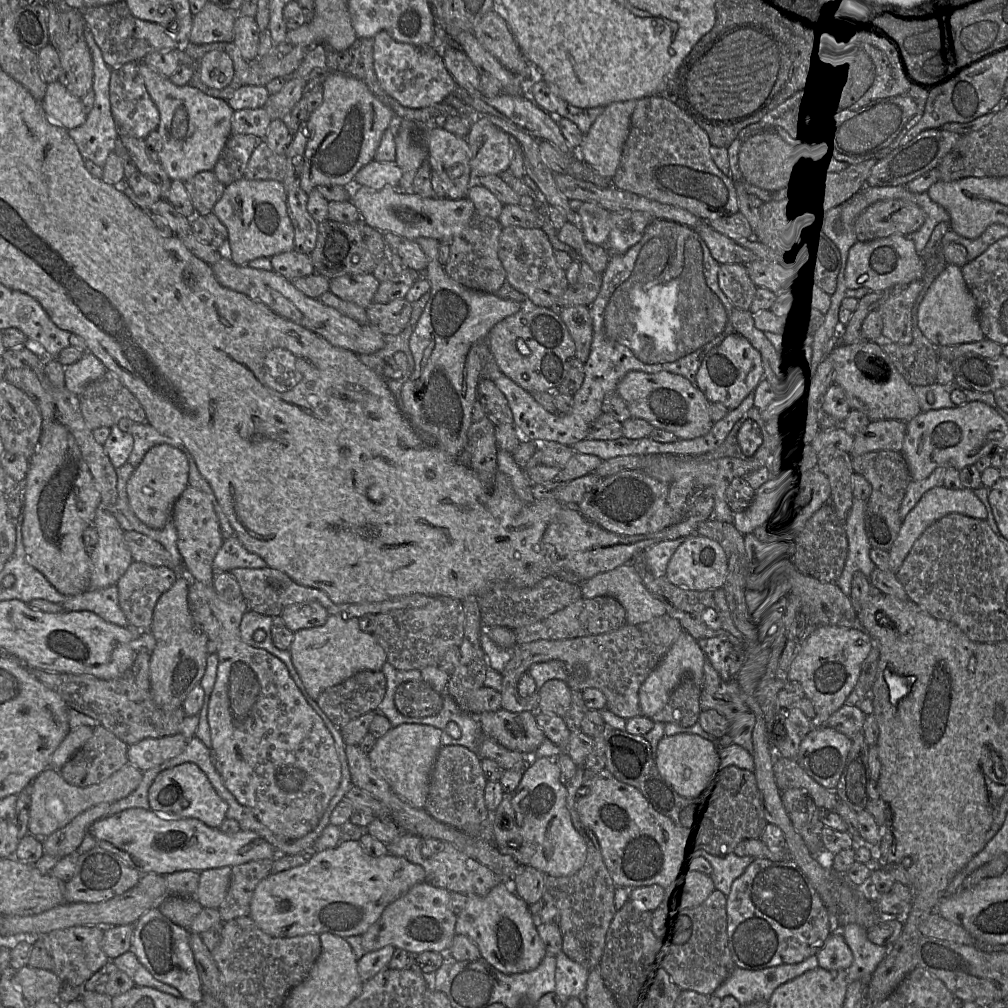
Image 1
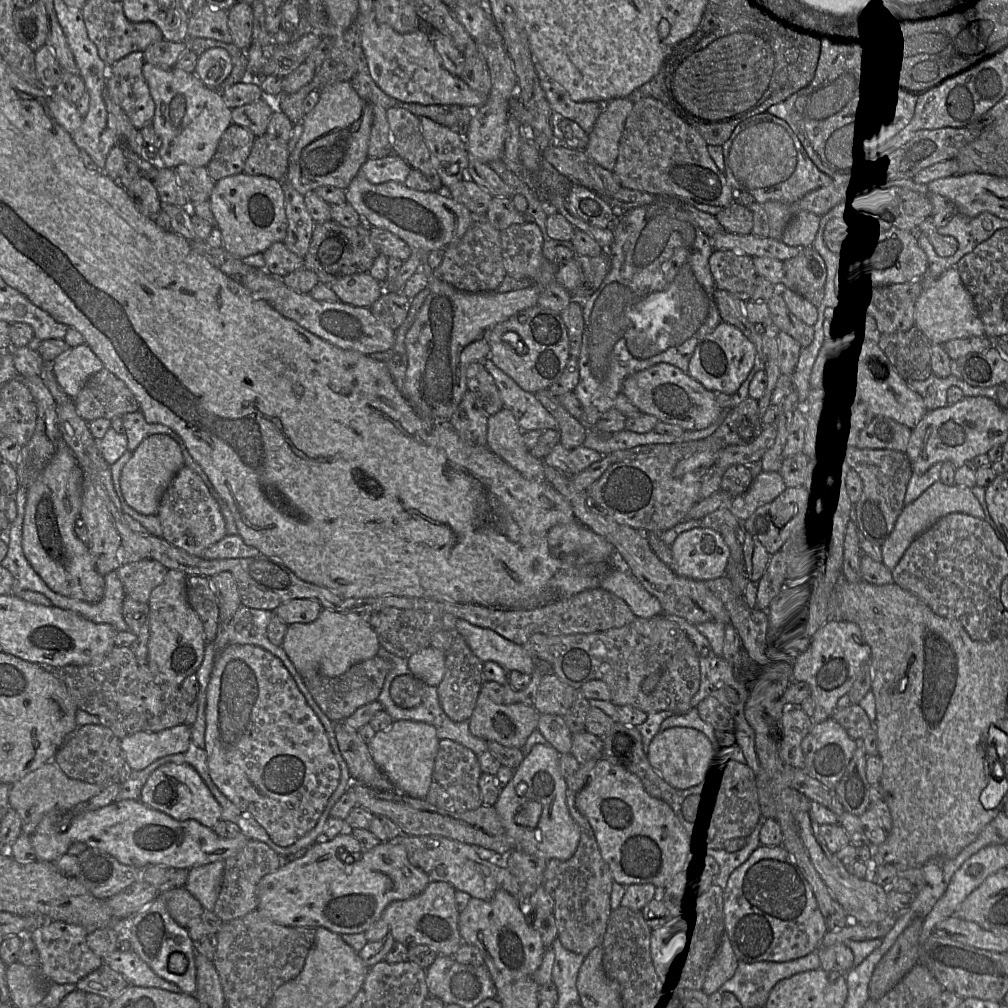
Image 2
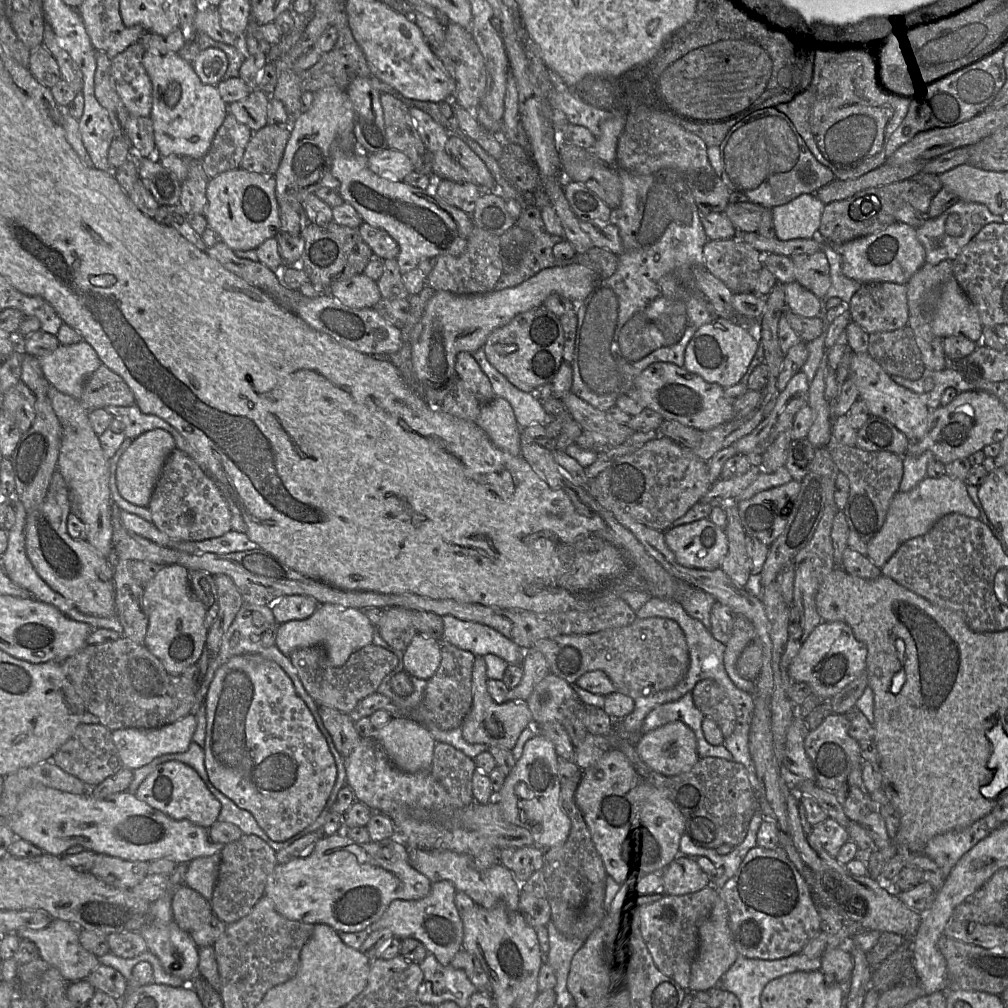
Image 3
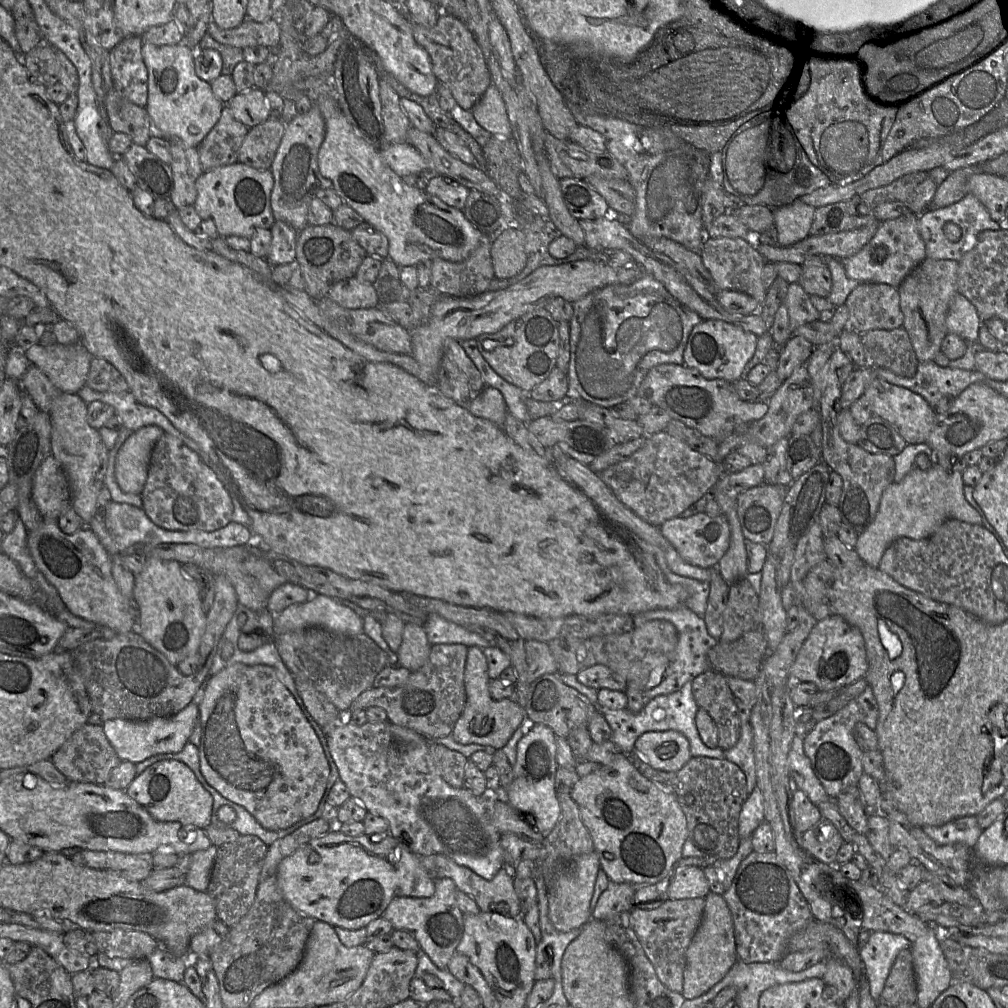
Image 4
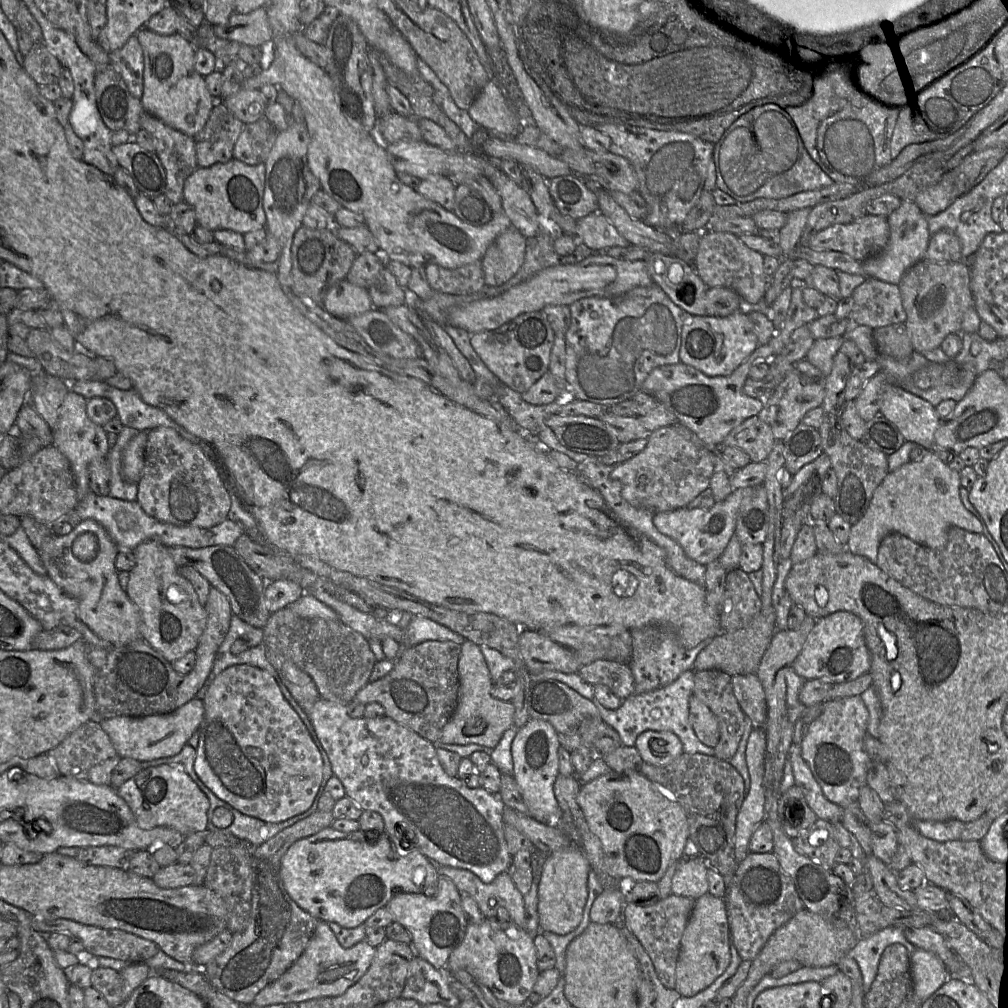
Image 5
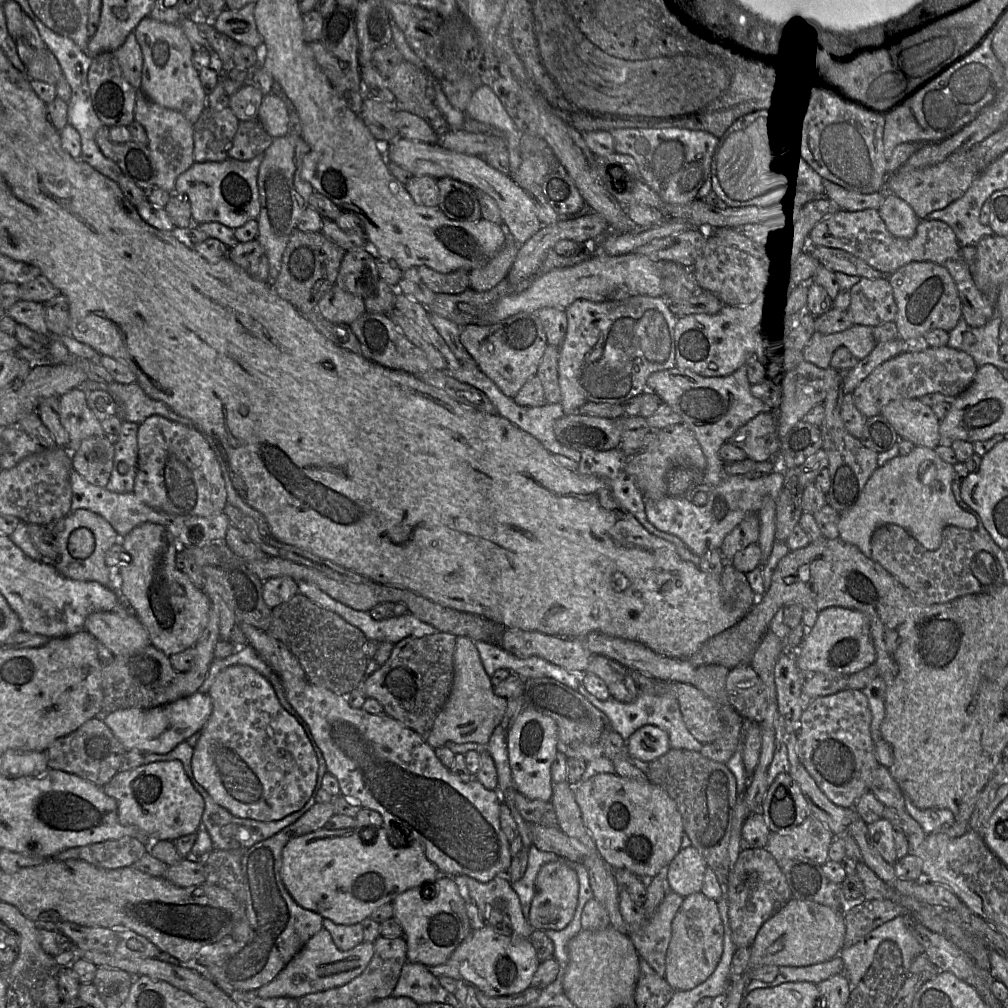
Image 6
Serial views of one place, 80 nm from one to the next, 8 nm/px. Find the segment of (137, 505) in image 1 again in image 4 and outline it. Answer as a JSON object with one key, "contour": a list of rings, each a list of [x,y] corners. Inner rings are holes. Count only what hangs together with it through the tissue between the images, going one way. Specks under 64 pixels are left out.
{"contour":[[[145,426],[135,431],[121,446],[115,462],[115,477],[123,492],[141,494],[152,450],[164,433],[159,426]]]}

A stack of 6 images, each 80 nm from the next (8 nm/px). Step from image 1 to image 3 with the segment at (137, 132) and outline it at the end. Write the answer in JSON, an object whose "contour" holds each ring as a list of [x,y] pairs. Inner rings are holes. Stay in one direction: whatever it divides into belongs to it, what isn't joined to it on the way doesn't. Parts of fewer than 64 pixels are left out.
{"contour":[[[140,42],[134,43],[111,60],[112,78],[116,93],[128,113],[136,117],[150,117],[152,109],[152,84],[142,64],[145,51]]]}

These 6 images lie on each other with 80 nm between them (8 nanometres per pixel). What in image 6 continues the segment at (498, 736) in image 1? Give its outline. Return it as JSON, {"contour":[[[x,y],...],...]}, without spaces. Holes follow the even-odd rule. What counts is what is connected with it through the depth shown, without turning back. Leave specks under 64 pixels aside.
{"contour":[[[457,637],[454,651],[454,676],[450,695],[437,715],[426,742],[434,749],[446,743],[476,743],[487,746],[507,709],[507,700],[497,696],[491,678],[485,672],[479,652],[472,640]]]}

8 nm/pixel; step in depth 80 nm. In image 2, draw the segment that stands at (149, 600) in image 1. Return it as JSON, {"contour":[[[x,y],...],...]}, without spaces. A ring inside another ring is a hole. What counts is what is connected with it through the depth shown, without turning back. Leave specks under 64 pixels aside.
{"contour":[[[142,559],[121,565],[117,574],[125,595],[148,604],[151,592],[163,582],[168,570],[156,560]]]}

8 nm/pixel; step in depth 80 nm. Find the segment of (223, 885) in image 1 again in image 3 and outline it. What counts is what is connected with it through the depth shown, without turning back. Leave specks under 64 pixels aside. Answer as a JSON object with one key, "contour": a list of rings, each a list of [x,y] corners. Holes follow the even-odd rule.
{"contour":[[[220,852],[191,860],[188,863],[184,885],[196,890],[210,901],[217,882],[220,861]]]}

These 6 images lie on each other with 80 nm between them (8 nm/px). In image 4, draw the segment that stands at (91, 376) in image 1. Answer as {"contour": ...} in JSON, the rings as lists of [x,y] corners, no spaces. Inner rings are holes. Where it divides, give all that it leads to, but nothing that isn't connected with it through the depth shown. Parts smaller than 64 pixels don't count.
{"contour":[[[36,344],[24,351],[32,365],[40,368],[63,393],[74,393],[86,385],[93,356],[81,344]]]}

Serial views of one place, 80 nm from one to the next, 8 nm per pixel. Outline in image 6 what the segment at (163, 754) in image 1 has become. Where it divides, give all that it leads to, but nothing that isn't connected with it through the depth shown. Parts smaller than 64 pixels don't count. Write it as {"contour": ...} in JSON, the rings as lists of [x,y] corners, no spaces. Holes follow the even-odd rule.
{"contour":[[[199,691],[176,701],[149,708],[120,709],[108,714],[104,720],[127,751],[137,749],[144,753],[166,754],[194,733],[201,731],[213,709],[208,693]]]}

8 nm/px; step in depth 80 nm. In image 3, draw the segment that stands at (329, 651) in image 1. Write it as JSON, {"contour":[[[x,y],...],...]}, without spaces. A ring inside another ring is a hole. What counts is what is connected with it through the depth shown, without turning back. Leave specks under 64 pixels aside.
{"contour":[[[321,604],[307,619],[278,624],[275,646],[287,657],[297,649],[321,646],[325,649],[330,664],[340,667],[347,662],[352,653],[373,643],[375,630],[376,626],[370,623],[361,610]]]}

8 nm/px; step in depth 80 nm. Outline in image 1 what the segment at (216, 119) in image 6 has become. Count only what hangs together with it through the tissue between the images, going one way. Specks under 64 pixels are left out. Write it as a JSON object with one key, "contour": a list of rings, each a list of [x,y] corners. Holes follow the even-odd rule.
{"contour":[[[232,134],[212,170],[217,179],[227,186],[244,178],[248,161],[260,140],[251,134]]]}

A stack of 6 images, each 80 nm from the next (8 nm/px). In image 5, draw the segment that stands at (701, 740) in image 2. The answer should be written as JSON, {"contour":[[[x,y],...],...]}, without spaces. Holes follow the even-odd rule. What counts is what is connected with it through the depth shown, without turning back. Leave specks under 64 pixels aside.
{"contour":[[[644,731],[634,747],[643,762],[654,766],[669,765],[684,753],[681,740],[670,731]]]}

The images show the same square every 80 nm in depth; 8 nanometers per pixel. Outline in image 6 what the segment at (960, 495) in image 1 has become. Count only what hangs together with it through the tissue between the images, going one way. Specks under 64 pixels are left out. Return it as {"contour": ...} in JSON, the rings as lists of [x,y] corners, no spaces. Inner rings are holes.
{"contour":[[[916,446],[907,455],[898,455],[879,466],[867,481],[857,503],[848,511],[840,513],[838,530],[843,542],[856,546],[865,556],[871,558],[871,537],[874,531],[885,524],[896,524],[908,531],[928,550],[939,548],[942,532],[948,525],[975,530],[978,520],[960,507],[953,494],[955,479],[954,465],[944,461],[935,449]]]}

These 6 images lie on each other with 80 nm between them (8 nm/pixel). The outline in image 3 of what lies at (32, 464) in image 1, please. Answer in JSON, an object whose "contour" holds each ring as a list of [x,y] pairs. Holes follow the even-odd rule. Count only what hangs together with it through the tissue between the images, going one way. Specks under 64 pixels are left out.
{"contour":[[[67,486],[60,491],[47,491],[40,504],[27,512],[25,546],[27,556],[41,579],[55,592],[70,601],[80,612],[98,617],[116,615],[116,592],[111,562],[87,540],[73,539],[67,532],[67,518],[71,513]]]}

